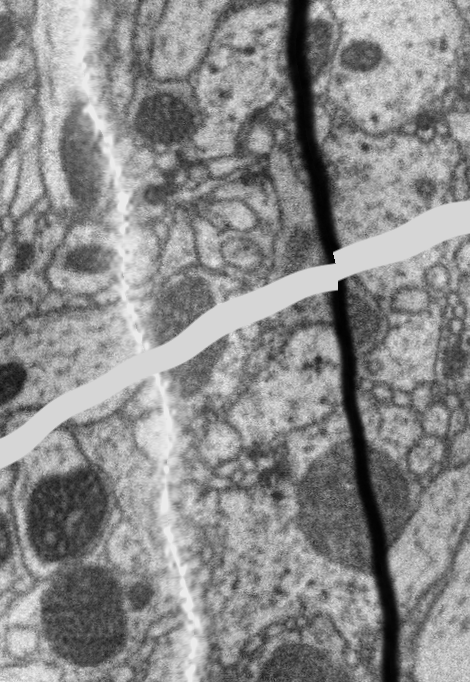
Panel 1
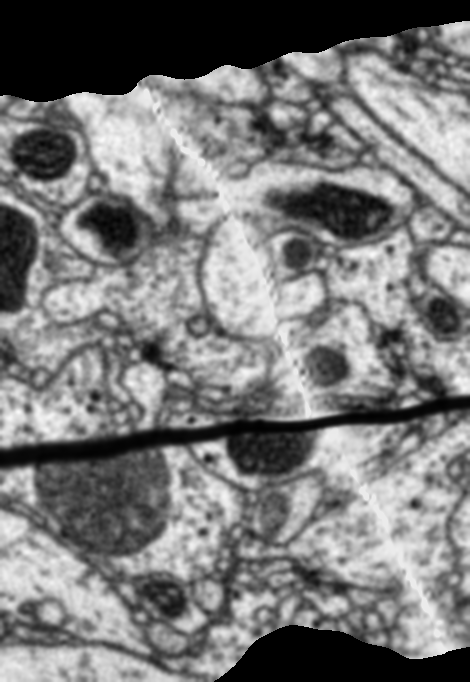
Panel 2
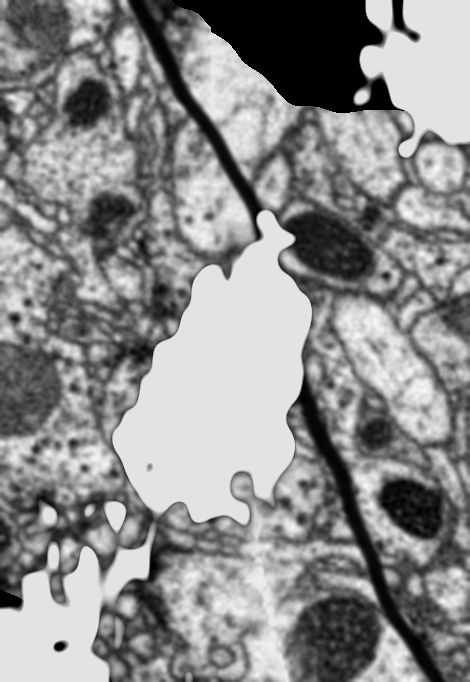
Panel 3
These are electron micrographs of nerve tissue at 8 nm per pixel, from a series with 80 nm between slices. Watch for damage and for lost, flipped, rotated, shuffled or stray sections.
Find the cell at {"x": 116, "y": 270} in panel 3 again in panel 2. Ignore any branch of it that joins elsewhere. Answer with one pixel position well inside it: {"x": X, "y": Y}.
{"x": 145, "y": 384}

